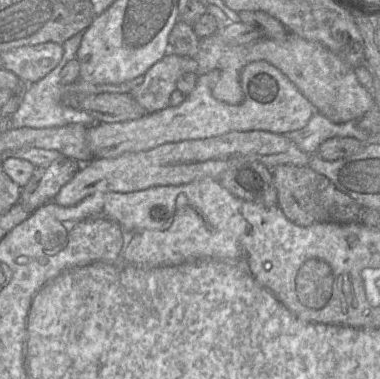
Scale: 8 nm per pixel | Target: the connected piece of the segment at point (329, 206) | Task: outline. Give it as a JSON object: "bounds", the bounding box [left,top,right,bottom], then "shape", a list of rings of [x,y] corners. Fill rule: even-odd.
{"bounds":[270,165,364,227],"shape":[[[277,165],[270,169],[277,190],[277,206],[294,224],[306,227],[316,223],[362,224],[364,206],[338,190],[325,176],[308,166]]]}

